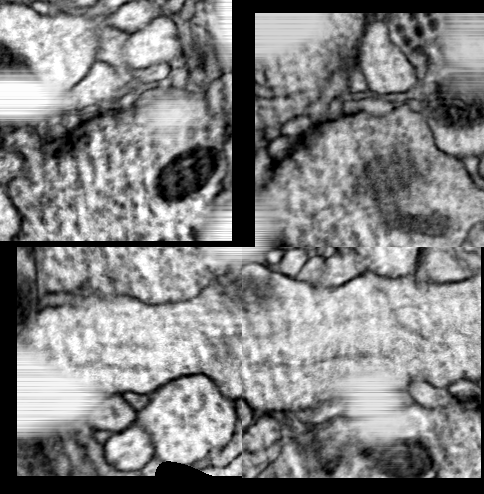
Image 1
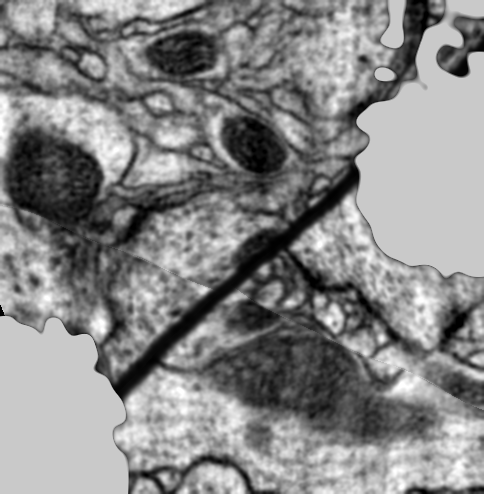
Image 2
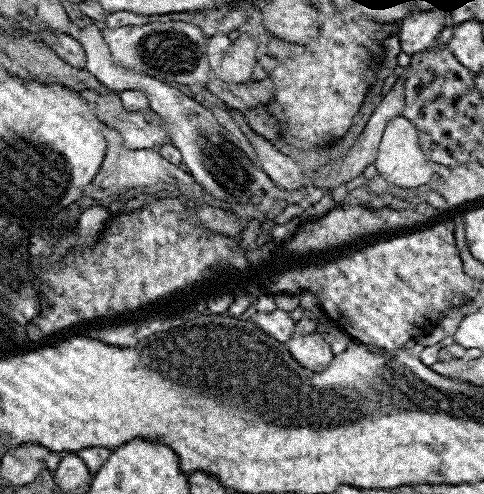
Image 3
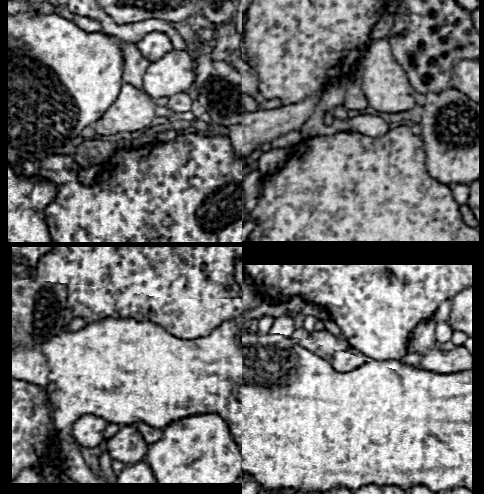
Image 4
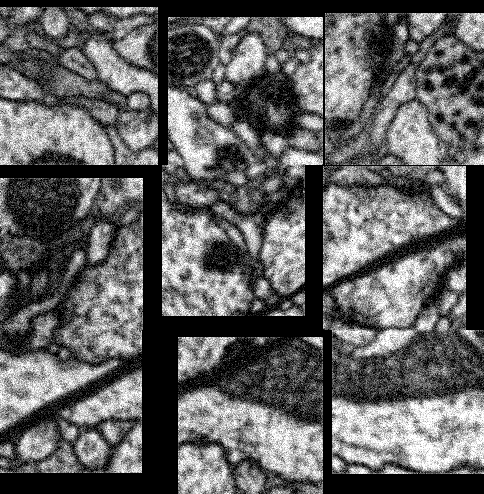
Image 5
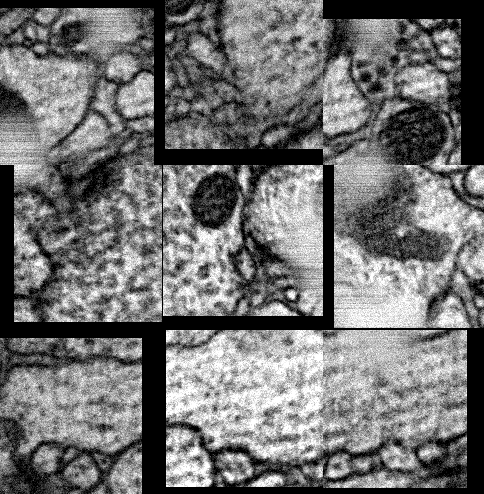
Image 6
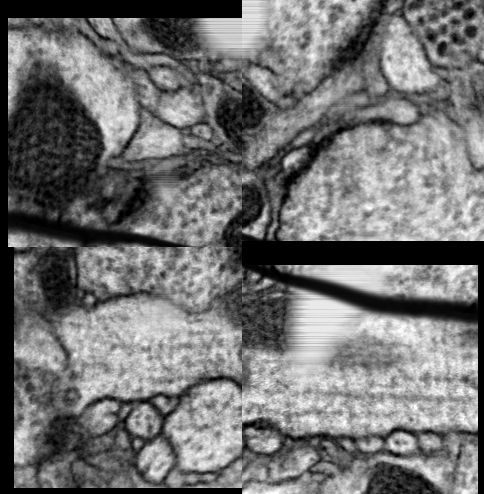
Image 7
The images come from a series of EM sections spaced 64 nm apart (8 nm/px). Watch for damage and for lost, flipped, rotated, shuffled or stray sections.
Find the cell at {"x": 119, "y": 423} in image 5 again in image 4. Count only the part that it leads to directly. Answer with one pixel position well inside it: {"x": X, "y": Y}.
{"x": 151, "y": 436}

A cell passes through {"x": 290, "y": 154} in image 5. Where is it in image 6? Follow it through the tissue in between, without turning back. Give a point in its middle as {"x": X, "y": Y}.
{"x": 198, "y": 46}

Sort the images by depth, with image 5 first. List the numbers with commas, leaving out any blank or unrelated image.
5, 3, 2, 7, 4, 1, 6

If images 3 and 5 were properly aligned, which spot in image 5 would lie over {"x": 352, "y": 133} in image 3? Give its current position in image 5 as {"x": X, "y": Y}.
{"x": 362, "y": 117}

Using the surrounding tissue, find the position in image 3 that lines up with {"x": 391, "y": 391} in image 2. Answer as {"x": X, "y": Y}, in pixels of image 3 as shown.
{"x": 321, "y": 380}

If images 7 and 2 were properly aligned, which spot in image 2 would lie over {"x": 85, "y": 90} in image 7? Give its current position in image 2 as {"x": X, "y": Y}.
{"x": 79, "y": 129}

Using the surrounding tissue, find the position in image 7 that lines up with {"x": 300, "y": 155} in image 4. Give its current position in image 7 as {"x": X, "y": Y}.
{"x": 325, "y": 154}

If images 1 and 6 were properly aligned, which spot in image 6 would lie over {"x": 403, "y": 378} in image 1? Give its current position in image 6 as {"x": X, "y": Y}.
{"x": 377, "y": 440}

